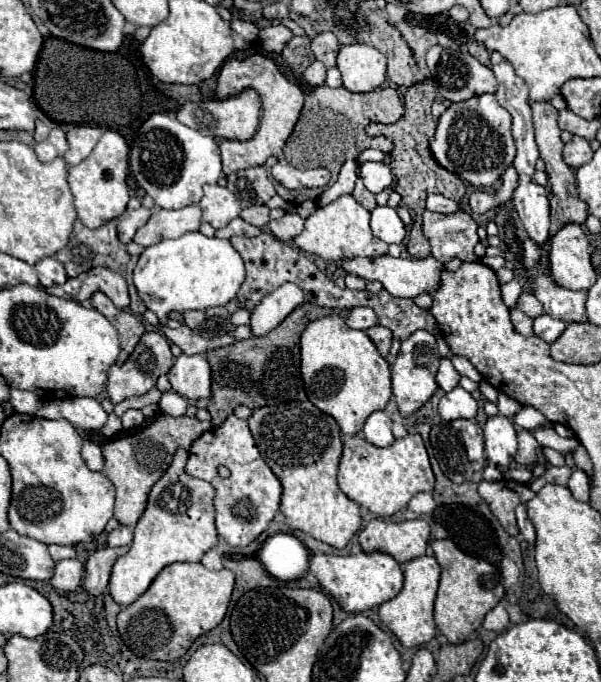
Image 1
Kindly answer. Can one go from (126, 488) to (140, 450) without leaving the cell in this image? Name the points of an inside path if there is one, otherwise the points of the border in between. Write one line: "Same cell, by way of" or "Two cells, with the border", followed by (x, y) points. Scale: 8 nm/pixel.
Same cell, by way of (138, 475)

